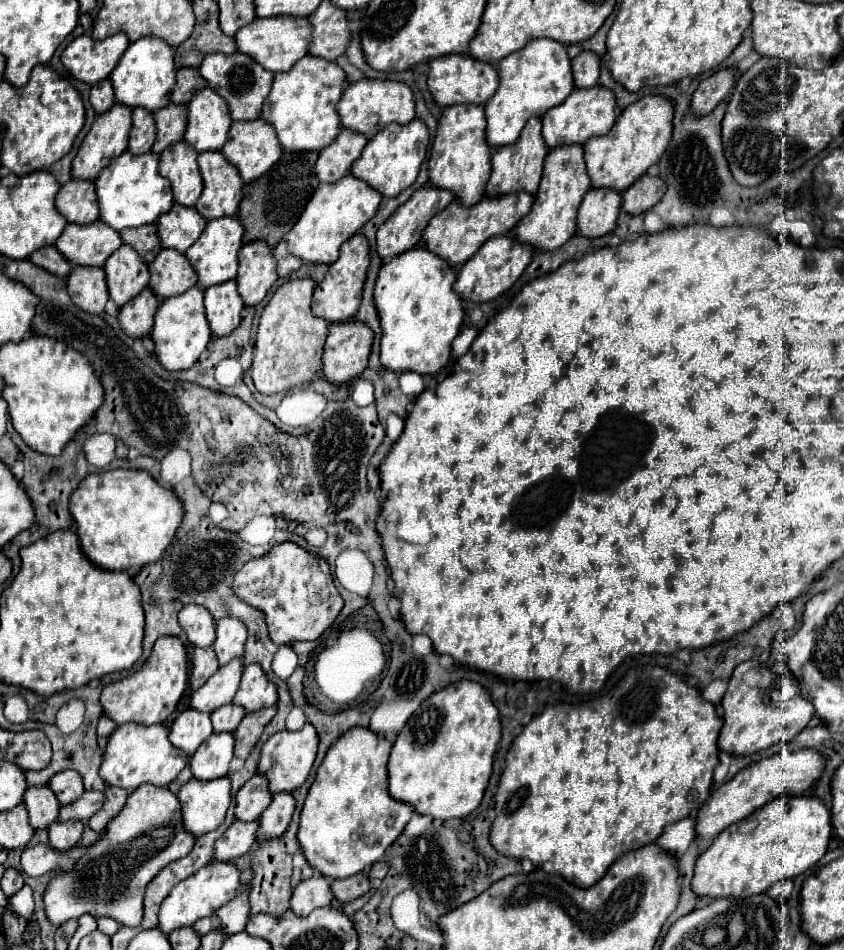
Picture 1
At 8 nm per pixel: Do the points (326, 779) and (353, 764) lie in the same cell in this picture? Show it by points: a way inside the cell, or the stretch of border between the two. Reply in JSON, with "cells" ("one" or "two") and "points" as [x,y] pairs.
{"cells":"one","points":[[339,793]]}

